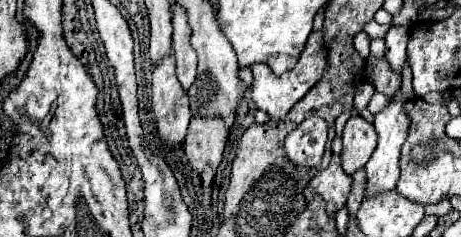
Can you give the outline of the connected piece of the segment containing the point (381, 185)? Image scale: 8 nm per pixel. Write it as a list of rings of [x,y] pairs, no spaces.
[[[401,92],[397,96],[393,96],[393,102],[383,108],[381,112],[375,114],[375,130],[377,130],[377,148],[373,152],[373,156],[369,158],[369,162],[365,164],[365,196],[377,196],[377,194],[385,194],[389,190],[395,190],[397,180],[399,180],[399,150],[405,142],[407,130],[409,130],[409,120],[405,116],[405,108],[403,108],[405,100],[401,96]]]

